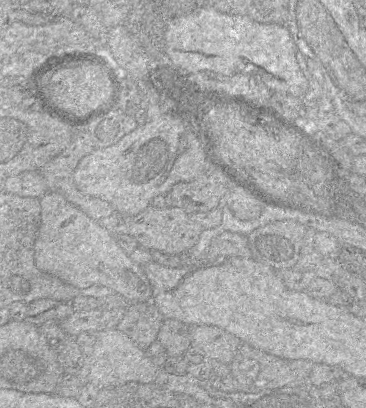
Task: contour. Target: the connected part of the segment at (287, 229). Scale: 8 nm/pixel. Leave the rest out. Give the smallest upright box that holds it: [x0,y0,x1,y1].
[247,220,316,271]

